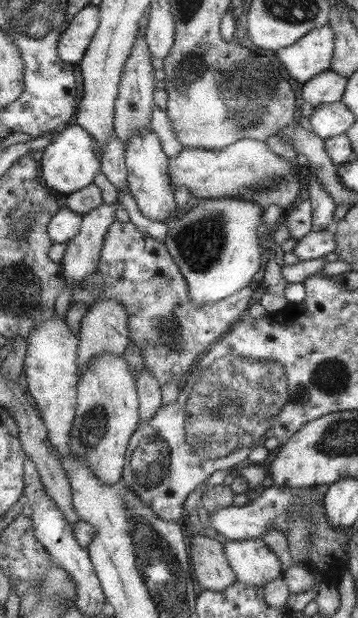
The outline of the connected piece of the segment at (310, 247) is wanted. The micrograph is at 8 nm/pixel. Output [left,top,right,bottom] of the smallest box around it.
[293,224,336,261]

